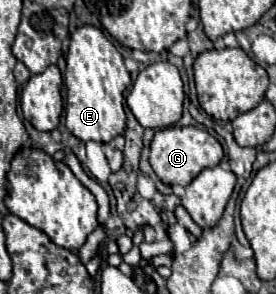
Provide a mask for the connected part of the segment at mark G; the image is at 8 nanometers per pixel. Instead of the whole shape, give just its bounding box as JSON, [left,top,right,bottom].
[149,126,224,186]

